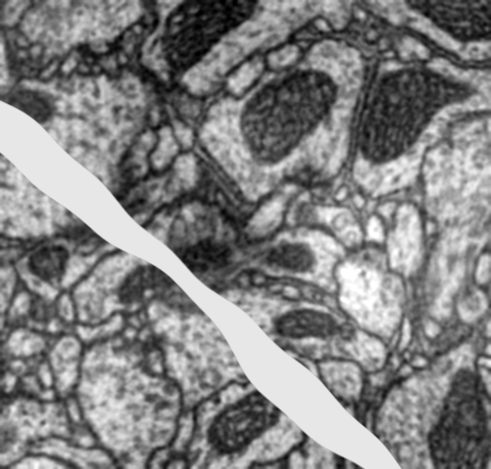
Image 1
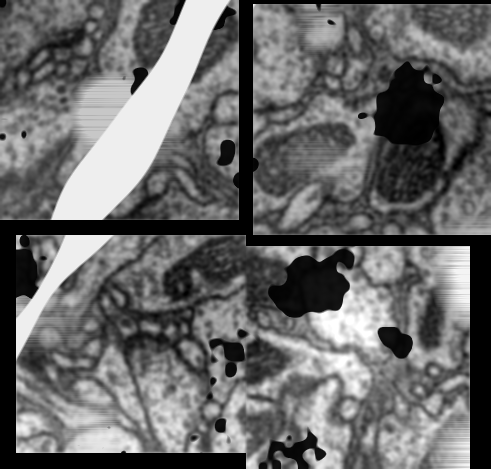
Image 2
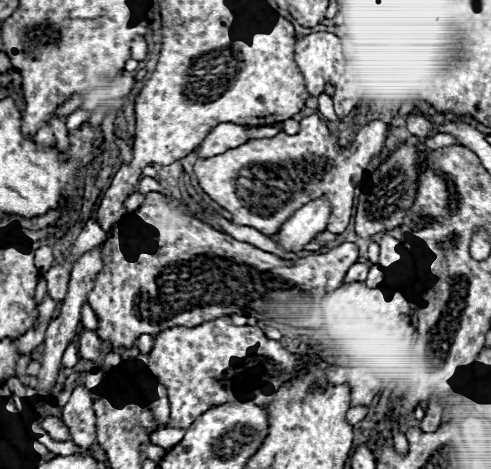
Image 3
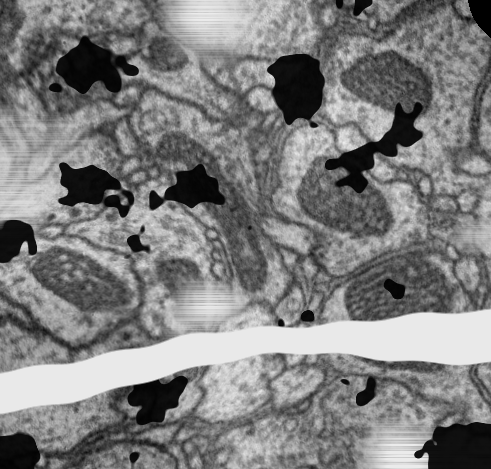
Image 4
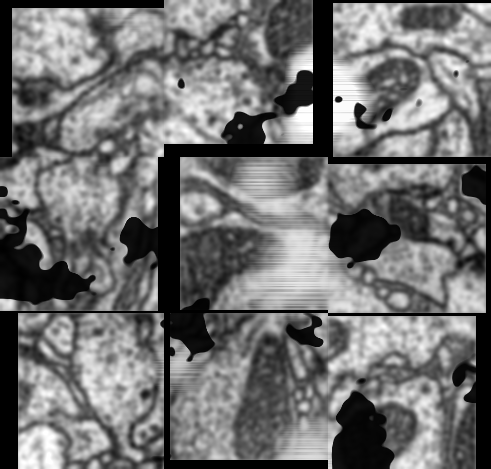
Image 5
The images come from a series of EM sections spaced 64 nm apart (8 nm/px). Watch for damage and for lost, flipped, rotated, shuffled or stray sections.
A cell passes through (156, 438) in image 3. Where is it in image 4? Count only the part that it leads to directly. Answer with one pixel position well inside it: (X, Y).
(53, 231)

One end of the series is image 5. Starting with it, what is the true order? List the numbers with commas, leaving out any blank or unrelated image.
5, 1, 4, 2, 3

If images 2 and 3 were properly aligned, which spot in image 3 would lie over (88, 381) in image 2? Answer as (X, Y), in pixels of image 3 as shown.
(54, 419)

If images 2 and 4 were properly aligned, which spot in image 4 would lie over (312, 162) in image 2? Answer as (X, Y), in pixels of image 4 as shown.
(344, 220)

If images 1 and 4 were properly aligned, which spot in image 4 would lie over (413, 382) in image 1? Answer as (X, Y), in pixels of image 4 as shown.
(166, 457)

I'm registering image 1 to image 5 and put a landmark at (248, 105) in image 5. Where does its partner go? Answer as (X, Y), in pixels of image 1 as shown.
(151, 109)

